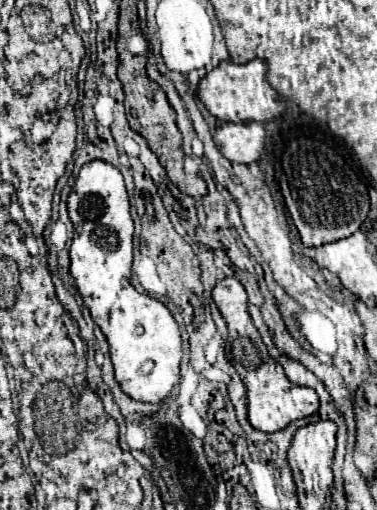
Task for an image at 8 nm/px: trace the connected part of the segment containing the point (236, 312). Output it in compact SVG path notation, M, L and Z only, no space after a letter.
M224 278L212 288L216 302L228 328L228 358L240 374L248 396L248 422L262 432L278 432L296 418L306 418L318 412L318 394L312 388L298 388L286 380L282 368L270 358L258 330L252 326L246 308L246 290L236 278Z

